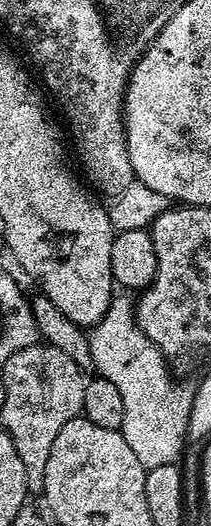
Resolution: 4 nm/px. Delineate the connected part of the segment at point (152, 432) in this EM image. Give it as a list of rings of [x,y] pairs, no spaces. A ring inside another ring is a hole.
[[[125,295],[114,296],[107,315],[103,315],[101,322],[88,330],[92,368],[100,376],[111,379],[111,383],[115,383],[115,388],[119,390],[123,398],[123,423],[119,431],[123,439],[127,439],[127,447],[135,451],[135,459],[139,459],[142,467],[148,471],[164,465],[177,465],[181,452],[187,446],[194,390],[184,389],[173,382],[173,377],[169,374],[170,362],[161,354],[161,348],[151,343],[151,339],[147,339],[147,335],[139,327],[134,302],[121,296]]]

